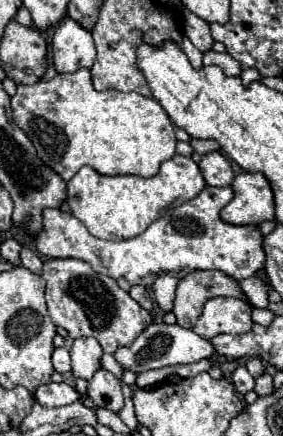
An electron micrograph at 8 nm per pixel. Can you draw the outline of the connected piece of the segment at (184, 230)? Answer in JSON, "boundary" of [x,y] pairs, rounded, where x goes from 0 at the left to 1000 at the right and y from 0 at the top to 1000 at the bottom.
{"boundary":[[[728,427],[693,454],[594,482],[572,500],[537,509],[495,541],[452,550],[353,550],[325,541],[304,518],[212,477],[163,477],[148,486],[148,528],[113,546],[148,587],[170,592],[276,592],[311,601],[346,628],[389,638],[445,638],[459,651],[530,656],[565,624],[629,628],[636,638],[686,619],[784,619],[792,628],[862,642],[940,610],[940,578],[926,564],[926,532],[912,518],[834,518],[777,500],[777,482],[820,459],[827,436]]]}

